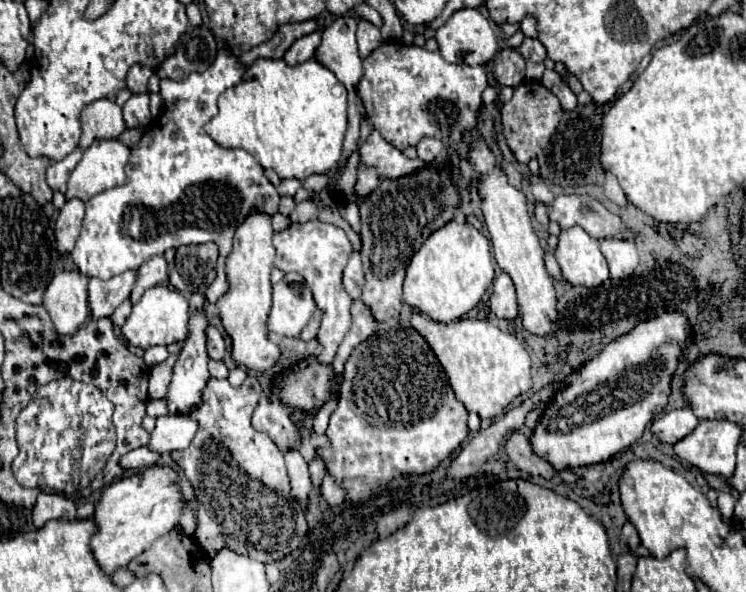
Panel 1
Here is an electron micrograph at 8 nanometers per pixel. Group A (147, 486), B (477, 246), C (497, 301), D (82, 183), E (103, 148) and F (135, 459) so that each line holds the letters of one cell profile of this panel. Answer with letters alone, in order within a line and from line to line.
A
B
C
D E
F

